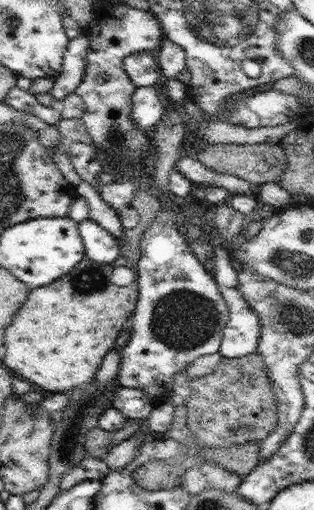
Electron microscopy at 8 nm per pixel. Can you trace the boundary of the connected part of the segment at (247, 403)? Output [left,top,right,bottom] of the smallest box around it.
[185,351,278,448]

